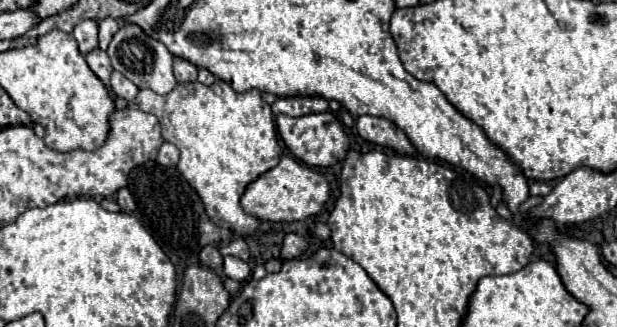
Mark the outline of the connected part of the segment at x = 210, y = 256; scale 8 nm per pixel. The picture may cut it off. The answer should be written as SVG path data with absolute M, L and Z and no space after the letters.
M213 245L203 247L201 253L199 253L199 259L201 259L201 265L205 265L205 267L209 267L209 269L219 271L219 269L223 267L223 257L221 257L219 249L213 247Z

